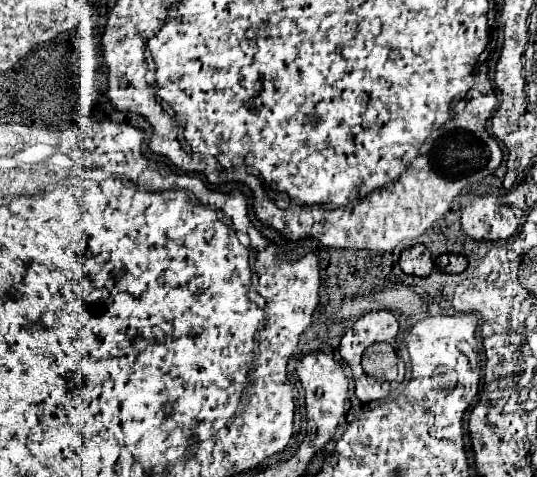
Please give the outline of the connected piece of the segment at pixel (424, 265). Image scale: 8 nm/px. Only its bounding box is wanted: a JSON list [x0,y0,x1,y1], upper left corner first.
[400,245,434,277]

